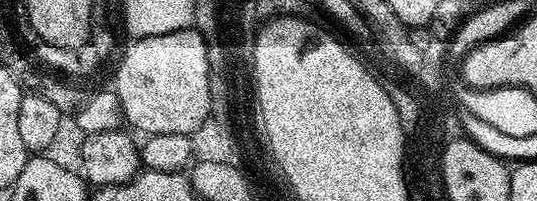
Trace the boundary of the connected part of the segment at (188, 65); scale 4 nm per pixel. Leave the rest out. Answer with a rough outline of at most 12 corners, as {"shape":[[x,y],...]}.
{"shape":[[197,29],[138,38],[117,66],[124,121],[145,136],[210,121]]}

